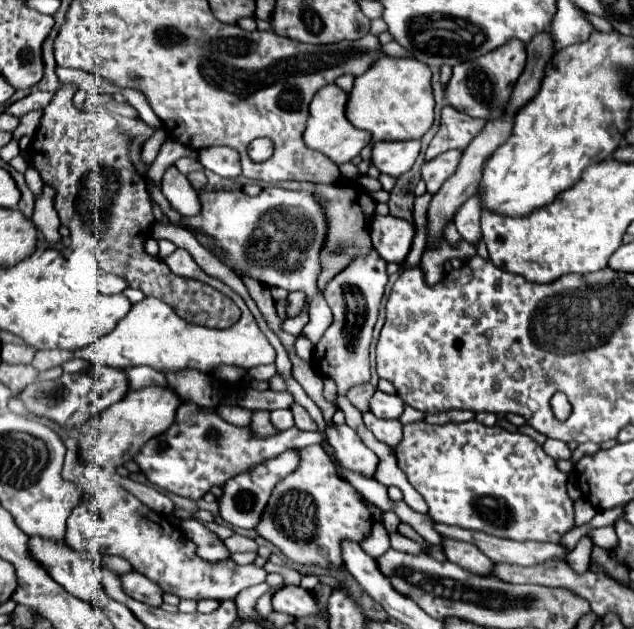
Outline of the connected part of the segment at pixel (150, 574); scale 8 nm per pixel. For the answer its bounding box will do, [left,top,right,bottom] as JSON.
[65,480,267,600]

